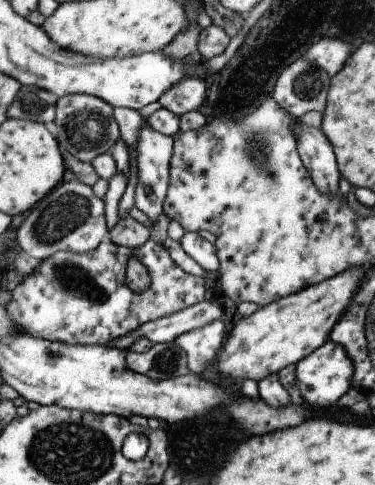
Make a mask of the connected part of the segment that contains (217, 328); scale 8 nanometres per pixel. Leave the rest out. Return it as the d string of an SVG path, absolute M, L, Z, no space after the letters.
M215 319L199 329L191 329L173 339L173 343L185 353L188 372L198 375L205 367L214 363L223 345L223 331L223 323Z

